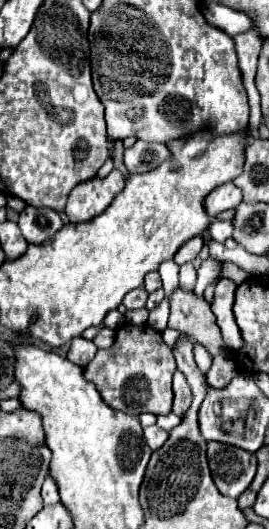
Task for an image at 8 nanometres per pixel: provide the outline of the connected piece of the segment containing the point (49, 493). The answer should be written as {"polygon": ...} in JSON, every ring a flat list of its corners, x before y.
{"polygon":[[46,477,44,485,42,485,42,501,44,501,44,505,54,505,60,501,58,487,54,485,54,481,50,481,50,477]]}

